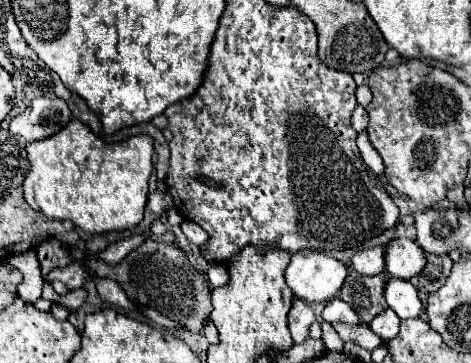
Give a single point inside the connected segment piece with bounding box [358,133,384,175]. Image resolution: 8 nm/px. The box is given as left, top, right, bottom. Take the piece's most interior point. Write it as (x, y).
(371, 158)

